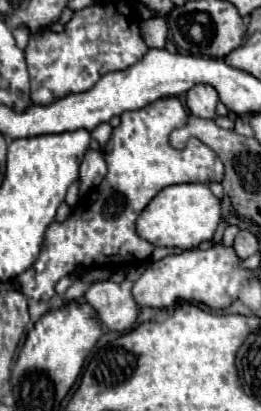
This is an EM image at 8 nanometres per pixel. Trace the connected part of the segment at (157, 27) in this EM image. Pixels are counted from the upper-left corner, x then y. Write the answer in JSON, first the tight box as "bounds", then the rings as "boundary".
{"bounds":[141,16,167,48],"boundary":[[[153,16],[149,20],[141,22],[141,36],[143,42],[149,48],[165,48],[165,40],[167,40],[167,24],[161,16]]]}

